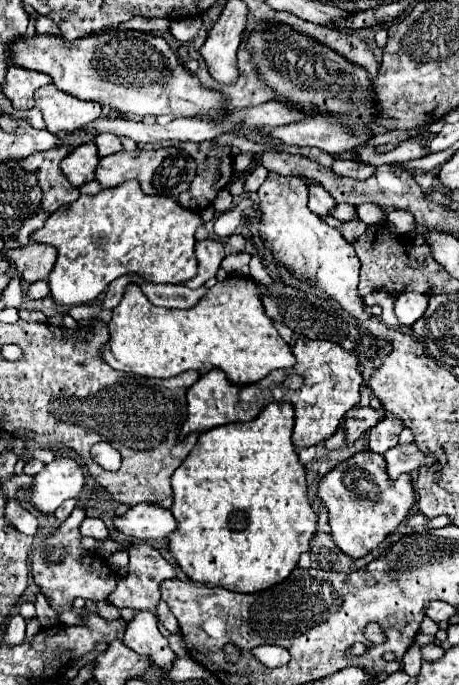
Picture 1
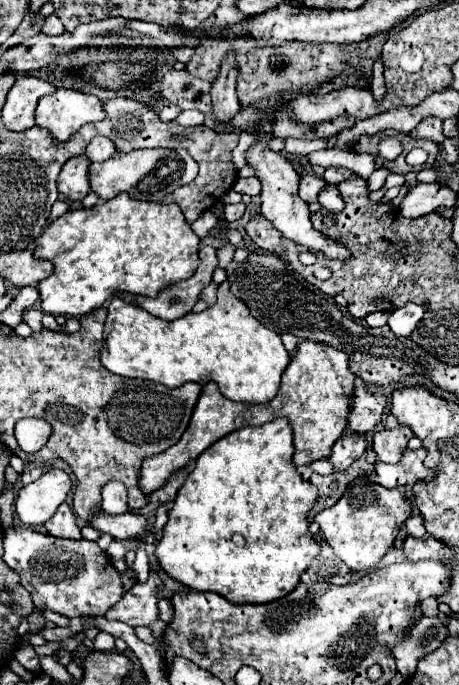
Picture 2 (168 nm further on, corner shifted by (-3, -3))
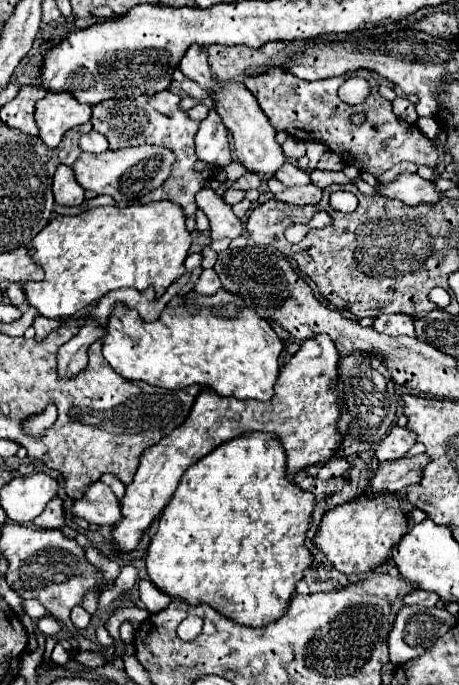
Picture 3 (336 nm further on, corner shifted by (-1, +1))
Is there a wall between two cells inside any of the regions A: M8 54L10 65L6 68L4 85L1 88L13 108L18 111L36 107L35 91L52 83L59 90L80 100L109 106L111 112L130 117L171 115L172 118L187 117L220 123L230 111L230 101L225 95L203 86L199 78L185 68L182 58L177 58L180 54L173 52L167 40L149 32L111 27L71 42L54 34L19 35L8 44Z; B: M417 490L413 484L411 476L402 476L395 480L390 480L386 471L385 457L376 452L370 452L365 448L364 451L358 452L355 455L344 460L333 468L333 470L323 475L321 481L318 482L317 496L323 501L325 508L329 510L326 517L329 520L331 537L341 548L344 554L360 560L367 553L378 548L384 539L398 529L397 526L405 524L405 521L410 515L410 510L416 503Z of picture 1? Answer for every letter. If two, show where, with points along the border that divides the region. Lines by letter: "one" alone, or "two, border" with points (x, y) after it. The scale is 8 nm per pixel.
A: two, border (10, 65), (13, 64), (30, 70), (41, 71), (52, 82)
B: one

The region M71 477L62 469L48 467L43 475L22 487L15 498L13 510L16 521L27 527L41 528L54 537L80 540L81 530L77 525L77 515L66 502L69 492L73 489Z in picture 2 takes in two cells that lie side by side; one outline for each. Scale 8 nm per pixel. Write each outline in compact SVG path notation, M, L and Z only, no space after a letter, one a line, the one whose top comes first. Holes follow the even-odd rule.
M48 467L43 475L22 487L15 498L16 521L27 527L42 528L53 517L73 489L71 477L62 469Z
M67 502L61 503L53 517L46 520L42 531L49 533L54 537L80 540L82 538L81 530L77 525L77 515L73 512Z

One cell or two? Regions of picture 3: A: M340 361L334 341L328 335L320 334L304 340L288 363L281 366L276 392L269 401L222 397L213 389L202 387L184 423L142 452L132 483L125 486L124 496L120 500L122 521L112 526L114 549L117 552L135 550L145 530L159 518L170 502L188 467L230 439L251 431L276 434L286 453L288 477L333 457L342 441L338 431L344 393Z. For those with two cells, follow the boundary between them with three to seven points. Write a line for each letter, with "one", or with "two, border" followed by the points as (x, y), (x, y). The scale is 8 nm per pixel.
A: one

